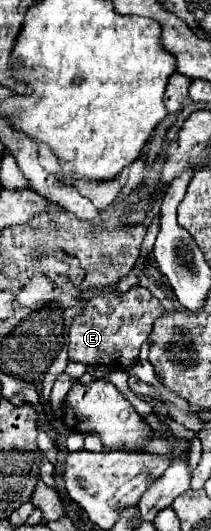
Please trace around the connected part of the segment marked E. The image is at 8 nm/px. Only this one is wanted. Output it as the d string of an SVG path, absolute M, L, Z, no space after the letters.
M135 286L123 296L117 296L107 288L83 304L83 314L75 318L69 330L69 360L83 362L87 366L103 364L115 370L125 370L137 362L139 348L151 334L153 320L165 312L161 302L143 286Z

